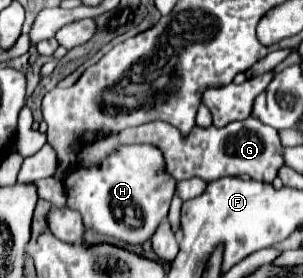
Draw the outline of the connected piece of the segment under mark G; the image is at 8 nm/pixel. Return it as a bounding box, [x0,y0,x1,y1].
[78,116,284,182]

